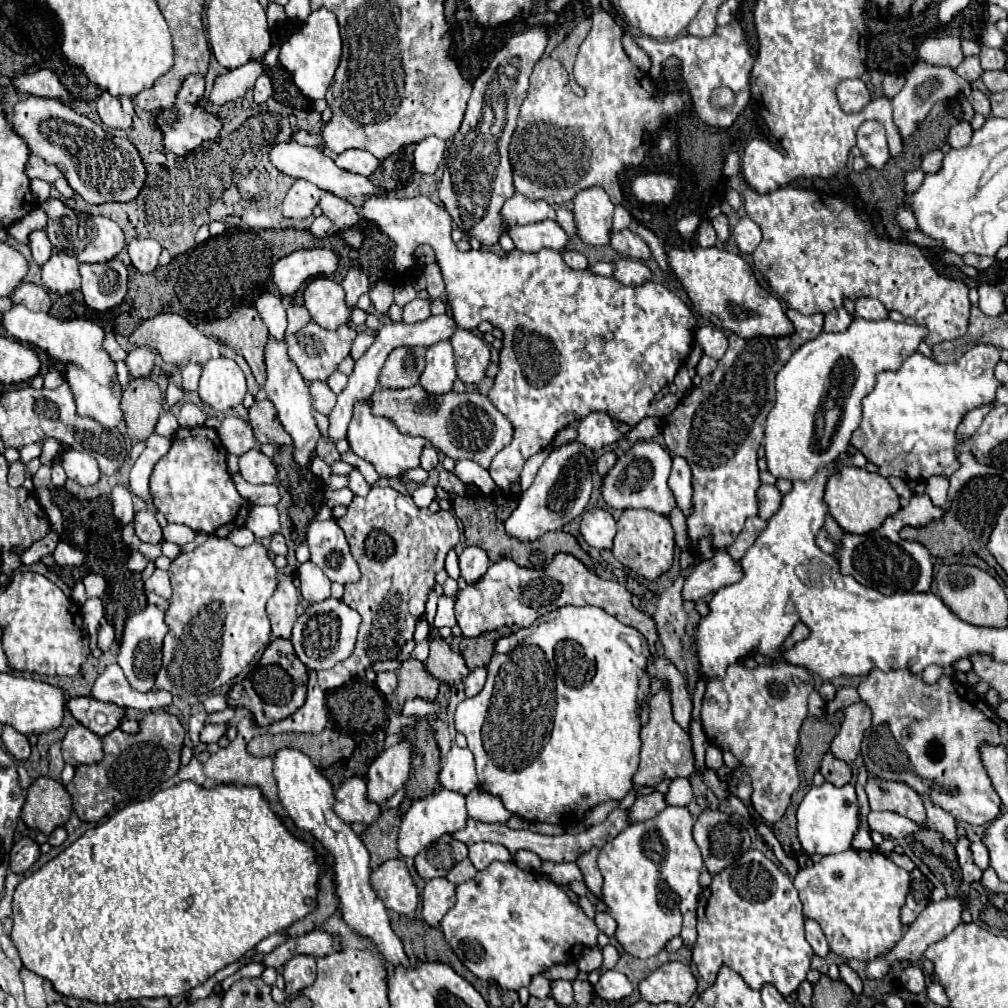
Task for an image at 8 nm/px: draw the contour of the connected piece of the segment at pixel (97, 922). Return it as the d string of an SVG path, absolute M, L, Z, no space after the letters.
M181 782L173 788L157 792L153 798L143 802L133 802L111 816L107 822L97 824L87 830L81 838L77 838L69 848L65 848L59 856L41 866L35 874L19 882L13 896L13 927L11 940L19 950L21 962L27 970L37 976L49 980L55 992L81 998L97 1004L115 1004L123 1000L139 1000L139 998L157 998L157 996L179 996L187 994L191 988L203 984L217 970L227 964L237 962L247 950L255 948L259 940L269 934L281 932L289 928L293 922L301 920L315 908L317 896L317 876L321 866L315 862L315 852L309 844L293 838L281 820L271 812L259 788L235 788L235 786L217 786L215 790L207 790L197 786L195 782Z

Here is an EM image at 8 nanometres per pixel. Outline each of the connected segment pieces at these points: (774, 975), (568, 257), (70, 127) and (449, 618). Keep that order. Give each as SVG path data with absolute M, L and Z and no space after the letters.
M747 850L713 882L699 900L697 942L693 962L701 978L715 982L723 964L739 972L745 982L759 990L765 982L773 984L783 996L789 996L805 980L813 948L805 940L801 902L793 880L781 872L763 852Z
M565 250L563 252L563 258L565 258L565 262L567 262L567 266L571 266L571 268L587 268L587 258L585 258L585 254L581 254L581 252L575 252L575 250Z
M33 98L17 102L13 116L9 118L13 130L25 140L29 150L41 156L47 164L55 164L69 186L83 196L89 204L105 202L133 202L145 186L145 164L139 150L127 136L119 136L77 114L51 98Z
M439 596L439 608L435 616L435 628L441 626L455 626L455 600L451 596Z

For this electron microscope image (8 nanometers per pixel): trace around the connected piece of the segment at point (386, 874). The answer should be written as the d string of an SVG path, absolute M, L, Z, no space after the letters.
M401 858L383 862L375 872L371 872L371 886L387 910L395 910L399 914L415 912L419 894Z

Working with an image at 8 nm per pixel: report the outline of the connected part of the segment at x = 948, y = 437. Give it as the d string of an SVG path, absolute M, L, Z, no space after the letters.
M979 344L965 352L957 362L937 364L931 358L915 352L909 356L899 370L887 370L877 374L875 388L863 398L863 420L859 428L853 432L851 444L865 454L869 462L879 468L879 474L899 476L905 482L927 480L929 476L951 476L957 470L957 428L963 422L965 414L973 408L989 406L995 402L995 392L1001 382L993 376L993 368L997 364L999 348Z

